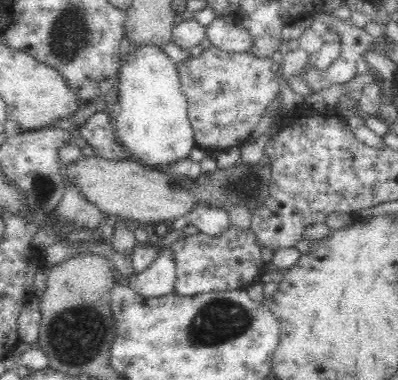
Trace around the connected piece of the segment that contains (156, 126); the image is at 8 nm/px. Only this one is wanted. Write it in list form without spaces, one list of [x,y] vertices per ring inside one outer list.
[[[136,44],[131,48],[130,45],[118,68],[114,95],[119,107],[118,113],[112,118],[115,136],[132,158],[158,168],[164,168],[168,162],[187,158],[190,149],[196,145],[194,131],[188,120],[188,101],[181,87],[177,63],[166,55],[164,47]]]

